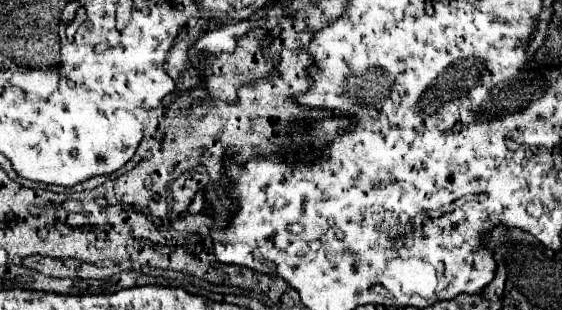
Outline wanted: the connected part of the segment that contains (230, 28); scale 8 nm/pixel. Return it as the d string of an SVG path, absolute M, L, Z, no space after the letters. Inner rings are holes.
M238 22L238 24L222 24L214 30L208 30L194 44L202 52L212 52L216 55L223 52L232 54L236 48L236 42L240 36L244 36L250 30L250 22Z

